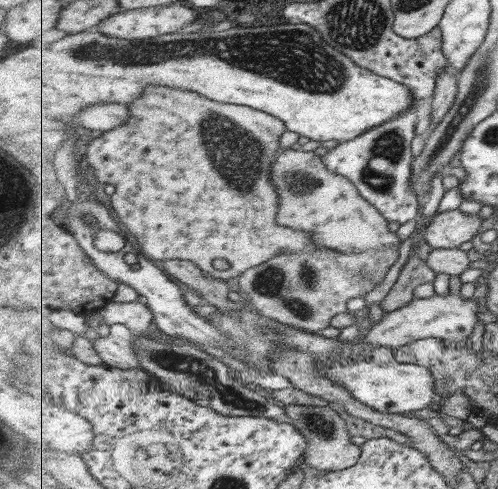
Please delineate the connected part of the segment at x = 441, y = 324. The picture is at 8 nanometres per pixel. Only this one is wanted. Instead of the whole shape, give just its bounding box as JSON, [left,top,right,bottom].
[363,294,479,352]

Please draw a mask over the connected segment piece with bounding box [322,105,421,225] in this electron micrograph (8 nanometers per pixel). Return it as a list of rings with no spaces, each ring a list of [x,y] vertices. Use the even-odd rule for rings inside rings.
[[[413,105],[405,113],[399,113],[397,117],[365,131],[356,139],[339,142],[322,156],[323,162],[331,172],[349,178],[387,220],[399,225],[415,220],[421,204],[421,198],[411,188],[414,161],[411,142],[415,138],[417,116],[419,110]]]

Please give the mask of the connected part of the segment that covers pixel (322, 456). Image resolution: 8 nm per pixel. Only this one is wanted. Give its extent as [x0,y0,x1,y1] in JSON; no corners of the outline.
[284,404,361,471]

